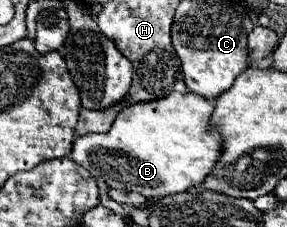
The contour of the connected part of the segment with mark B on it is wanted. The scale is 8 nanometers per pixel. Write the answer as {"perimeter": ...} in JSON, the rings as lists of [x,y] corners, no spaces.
{"perimeter":[[[171,92],[169,96],[151,102],[135,102],[125,110],[121,110],[121,114],[117,114],[109,132],[79,136],[73,142],[69,158],[81,164],[85,170],[89,170],[93,178],[105,180],[109,188],[121,188],[121,190],[125,188],[131,192],[139,192],[147,198],[163,198],[169,194],[185,192],[191,186],[197,186],[197,182],[201,182],[209,174],[209,170],[219,158],[221,150],[219,134],[207,132],[211,114],[213,114],[213,104],[207,98],[201,98],[193,92],[187,94]]]}

